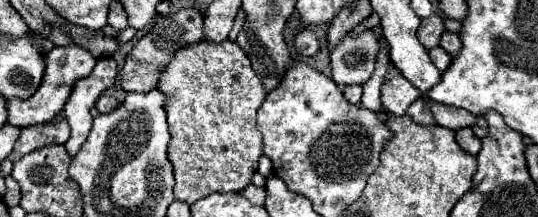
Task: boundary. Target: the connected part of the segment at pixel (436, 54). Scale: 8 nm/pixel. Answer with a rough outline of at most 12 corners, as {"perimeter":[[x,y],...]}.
{"perimeter":[[440,46],[428,50],[438,70],[446,70],[452,56]]}

